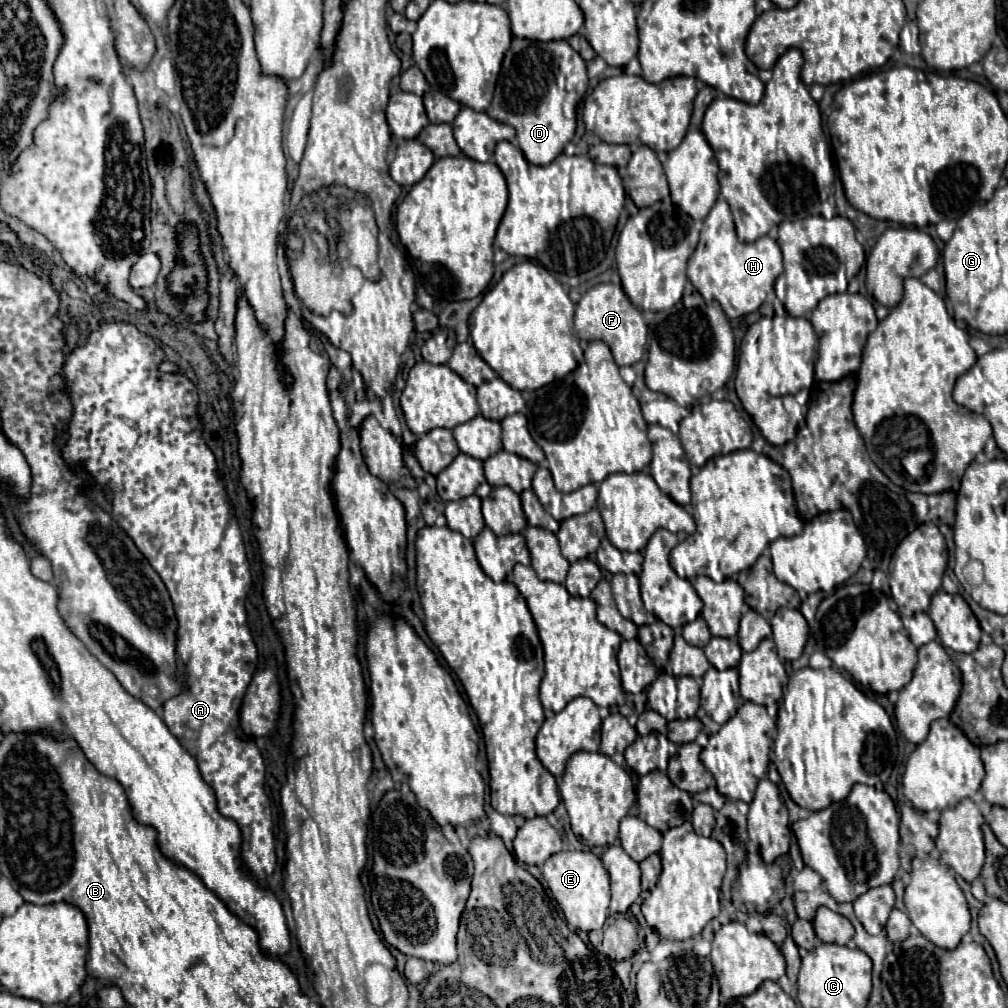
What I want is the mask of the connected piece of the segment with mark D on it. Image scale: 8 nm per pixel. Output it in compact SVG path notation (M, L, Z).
M514 37L500 73L502 77L498 77L496 93L486 113L516 129L518 145L530 163L552 163L564 151L564 145L572 141L576 131L576 106L588 89L584 59L572 49L568 40L538 43Z

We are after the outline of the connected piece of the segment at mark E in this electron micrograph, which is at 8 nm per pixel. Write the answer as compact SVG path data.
M562 851L558 855L552 855L544 863L542 875L572 927L586 933L602 929L604 921L610 915L610 877L606 875L602 861L592 851Z

